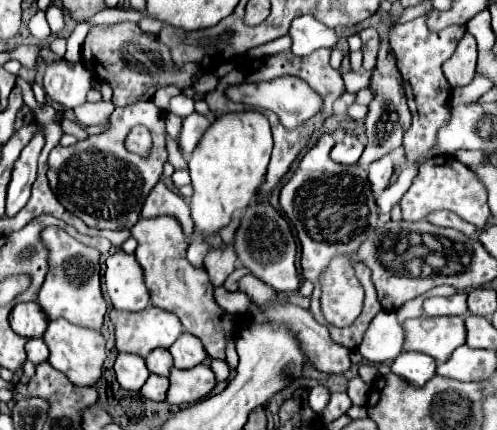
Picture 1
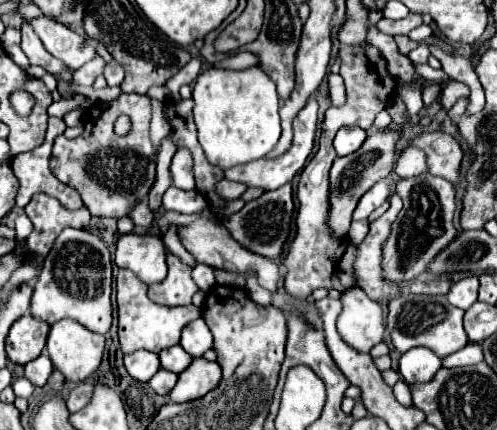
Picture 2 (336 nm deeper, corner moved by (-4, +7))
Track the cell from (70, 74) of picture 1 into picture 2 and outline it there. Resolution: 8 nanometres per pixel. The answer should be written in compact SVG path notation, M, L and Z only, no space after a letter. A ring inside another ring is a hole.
M36 18L30 22L44 42L44 48L58 60L62 60L70 70L78 70L86 62L96 56L94 42L84 34L76 34L68 26L50 20L50 18Z

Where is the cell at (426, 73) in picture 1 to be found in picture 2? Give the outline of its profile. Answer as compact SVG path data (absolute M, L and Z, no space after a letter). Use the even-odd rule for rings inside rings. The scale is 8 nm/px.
M420 44L418 48L414 48L414 50L408 54L408 58L410 58L412 62L416 62L416 64L428 62L428 56L430 56L430 50L428 50L428 46L424 46L424 44Z

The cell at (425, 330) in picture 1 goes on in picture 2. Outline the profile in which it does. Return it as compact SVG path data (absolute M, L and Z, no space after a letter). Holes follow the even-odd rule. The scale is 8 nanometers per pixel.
M404 292L392 304L388 304L388 332L398 352L408 352L416 346L430 348L436 356L444 358L468 344L468 336L462 328L464 310L448 304L446 296L412 296Z

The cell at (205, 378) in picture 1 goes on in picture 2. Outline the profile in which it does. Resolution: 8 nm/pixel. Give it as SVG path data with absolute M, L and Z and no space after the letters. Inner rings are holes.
M194 358L192 364L180 374L176 386L170 392L172 402L190 402L202 398L206 392L220 384L222 370L218 362L208 362L204 358Z

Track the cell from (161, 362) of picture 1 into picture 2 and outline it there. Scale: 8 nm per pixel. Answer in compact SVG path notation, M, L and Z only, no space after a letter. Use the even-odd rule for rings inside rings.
M172 346L172 348L164 350L164 352L160 352L160 362L162 362L164 370L180 374L180 372L184 372L188 368L188 364L192 362L192 356L188 356L182 346Z

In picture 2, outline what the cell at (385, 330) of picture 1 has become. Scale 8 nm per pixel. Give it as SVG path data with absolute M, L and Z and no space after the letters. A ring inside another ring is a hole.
M362 288L342 294L342 314L338 318L340 336L358 352L370 352L370 348L382 342L386 324L380 304L370 300Z

